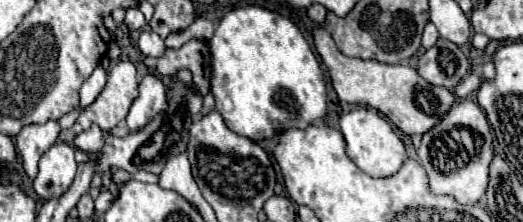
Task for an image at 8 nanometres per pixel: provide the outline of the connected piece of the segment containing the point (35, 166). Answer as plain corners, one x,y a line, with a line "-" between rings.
45,122
45,124
31,124
25,126
17,134
17,148
23,158
23,168
27,176
33,180
39,172
39,160
47,148
51,148
57,142
61,128
57,122

